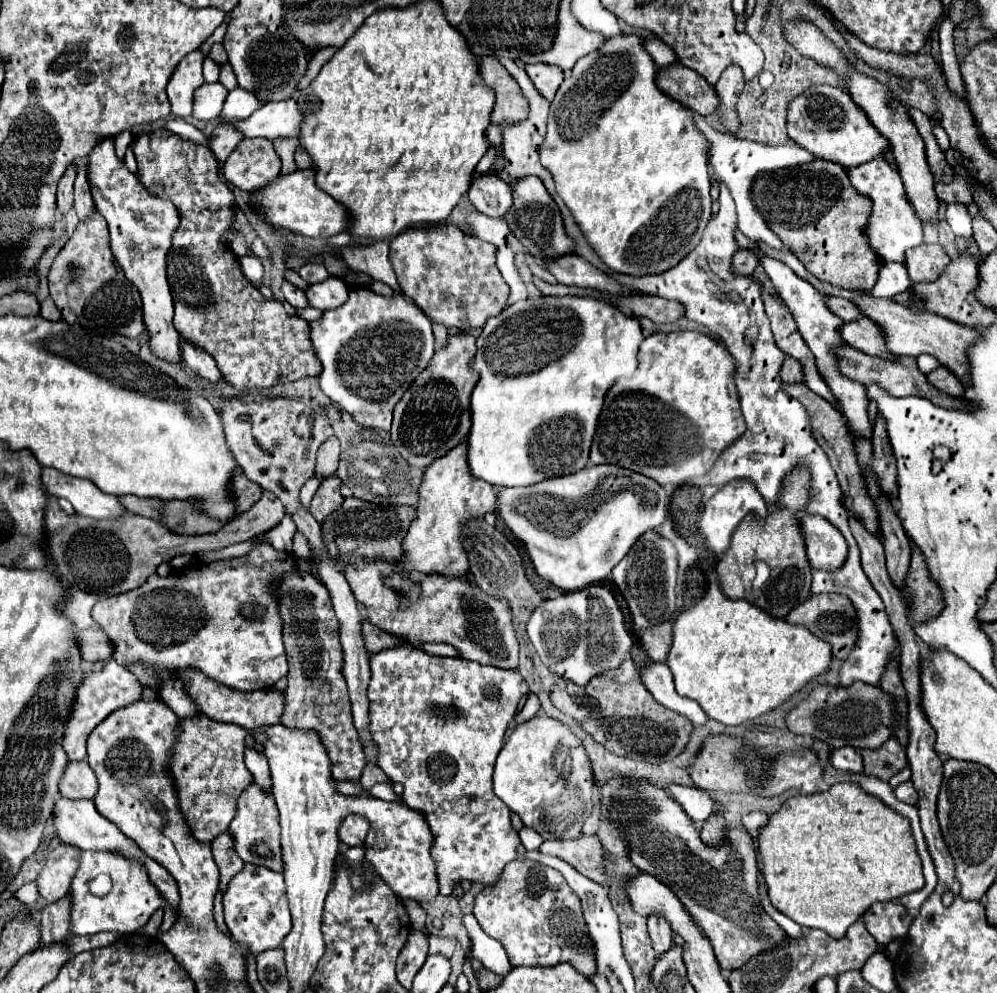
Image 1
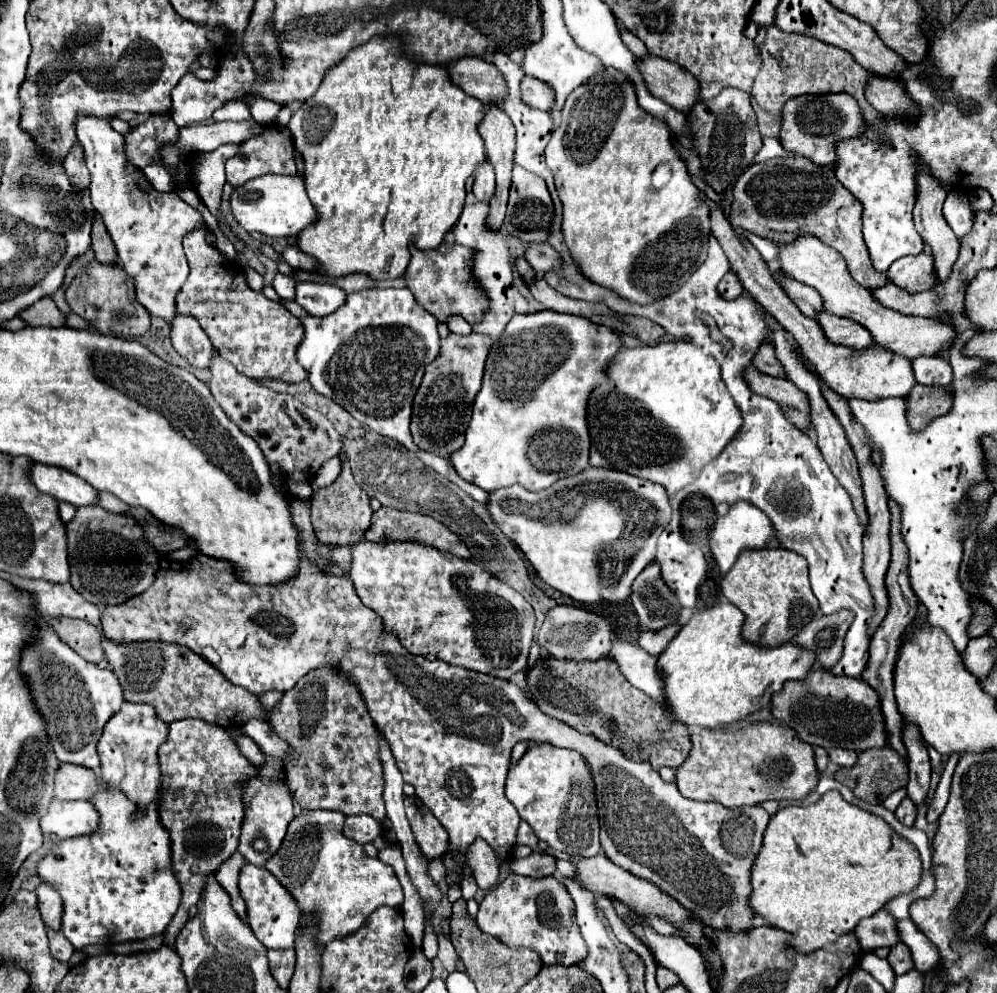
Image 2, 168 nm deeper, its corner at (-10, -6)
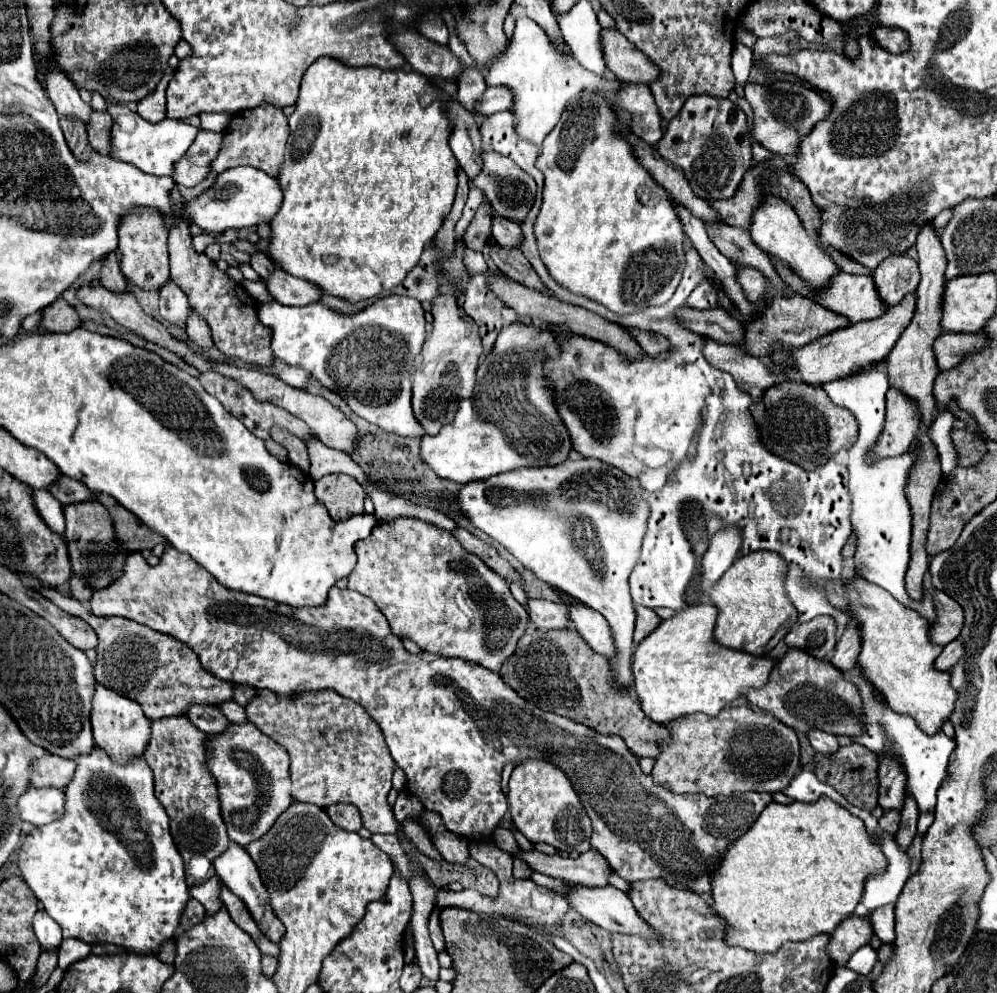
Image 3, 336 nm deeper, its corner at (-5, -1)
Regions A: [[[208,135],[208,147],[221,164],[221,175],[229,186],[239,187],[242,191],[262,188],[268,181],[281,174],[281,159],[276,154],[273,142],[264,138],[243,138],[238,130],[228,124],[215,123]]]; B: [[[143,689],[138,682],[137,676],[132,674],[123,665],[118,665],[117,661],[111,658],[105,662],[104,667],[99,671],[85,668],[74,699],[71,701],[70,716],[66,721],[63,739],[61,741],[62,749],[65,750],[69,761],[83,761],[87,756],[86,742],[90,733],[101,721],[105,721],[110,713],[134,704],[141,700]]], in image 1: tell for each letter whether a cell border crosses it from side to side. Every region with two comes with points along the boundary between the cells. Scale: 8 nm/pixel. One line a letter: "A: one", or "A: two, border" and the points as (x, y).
A: two, border (243, 138), (231, 151), (222, 164)
B: one

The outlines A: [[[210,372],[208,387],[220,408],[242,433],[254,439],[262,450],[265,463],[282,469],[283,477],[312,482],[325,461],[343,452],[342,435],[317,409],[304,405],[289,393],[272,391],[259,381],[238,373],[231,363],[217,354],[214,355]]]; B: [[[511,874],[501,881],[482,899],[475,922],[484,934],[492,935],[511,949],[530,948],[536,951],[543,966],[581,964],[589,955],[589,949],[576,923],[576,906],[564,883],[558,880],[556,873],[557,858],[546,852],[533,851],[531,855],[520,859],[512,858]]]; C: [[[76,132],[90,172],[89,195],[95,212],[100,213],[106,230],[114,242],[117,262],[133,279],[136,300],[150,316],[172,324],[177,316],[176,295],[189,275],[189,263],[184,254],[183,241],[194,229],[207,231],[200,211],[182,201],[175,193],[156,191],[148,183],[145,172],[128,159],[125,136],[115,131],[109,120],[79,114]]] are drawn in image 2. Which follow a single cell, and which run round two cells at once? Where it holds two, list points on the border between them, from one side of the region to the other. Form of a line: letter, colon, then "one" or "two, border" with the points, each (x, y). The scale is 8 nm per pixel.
A: one
B: two, border (511, 874), (517, 873), (537, 877), (549, 874), (555, 875)
C: one

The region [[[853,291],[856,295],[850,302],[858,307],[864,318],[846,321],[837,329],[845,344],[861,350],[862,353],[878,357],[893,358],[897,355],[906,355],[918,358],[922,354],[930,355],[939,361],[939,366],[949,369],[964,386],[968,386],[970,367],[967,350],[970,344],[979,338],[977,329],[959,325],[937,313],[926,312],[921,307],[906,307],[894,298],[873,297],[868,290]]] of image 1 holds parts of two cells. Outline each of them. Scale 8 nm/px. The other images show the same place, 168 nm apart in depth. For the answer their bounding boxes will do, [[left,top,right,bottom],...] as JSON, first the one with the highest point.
[[850,289,979,386],[837,317,895,357]]

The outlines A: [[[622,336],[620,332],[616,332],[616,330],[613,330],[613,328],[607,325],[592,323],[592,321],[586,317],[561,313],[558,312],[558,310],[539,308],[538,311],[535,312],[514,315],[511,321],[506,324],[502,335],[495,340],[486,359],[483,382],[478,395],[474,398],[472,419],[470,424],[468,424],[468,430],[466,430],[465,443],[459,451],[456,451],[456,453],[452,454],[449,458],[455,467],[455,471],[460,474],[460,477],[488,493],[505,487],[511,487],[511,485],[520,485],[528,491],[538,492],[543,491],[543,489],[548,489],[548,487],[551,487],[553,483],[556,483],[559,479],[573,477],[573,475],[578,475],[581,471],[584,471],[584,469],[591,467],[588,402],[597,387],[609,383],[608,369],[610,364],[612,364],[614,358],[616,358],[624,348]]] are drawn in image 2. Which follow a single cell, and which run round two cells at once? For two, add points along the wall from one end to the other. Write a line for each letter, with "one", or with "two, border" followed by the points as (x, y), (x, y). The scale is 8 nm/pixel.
A: one

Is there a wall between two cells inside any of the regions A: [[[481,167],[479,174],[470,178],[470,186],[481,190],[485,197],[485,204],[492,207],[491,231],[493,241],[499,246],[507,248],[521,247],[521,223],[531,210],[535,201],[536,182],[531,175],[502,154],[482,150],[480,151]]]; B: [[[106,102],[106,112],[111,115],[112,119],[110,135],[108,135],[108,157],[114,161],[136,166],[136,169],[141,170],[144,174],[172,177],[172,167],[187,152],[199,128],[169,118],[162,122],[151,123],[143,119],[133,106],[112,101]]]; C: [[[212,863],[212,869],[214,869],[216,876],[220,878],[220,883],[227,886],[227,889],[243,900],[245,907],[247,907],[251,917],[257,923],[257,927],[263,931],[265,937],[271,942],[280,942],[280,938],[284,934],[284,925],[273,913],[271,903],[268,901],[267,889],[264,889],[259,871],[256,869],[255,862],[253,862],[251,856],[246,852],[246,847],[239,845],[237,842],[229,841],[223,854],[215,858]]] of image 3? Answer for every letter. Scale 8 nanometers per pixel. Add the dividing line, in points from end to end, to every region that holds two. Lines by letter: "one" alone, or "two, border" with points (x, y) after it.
A: two, border (493, 214), (507, 217), (520, 224)
B: one
C: one

